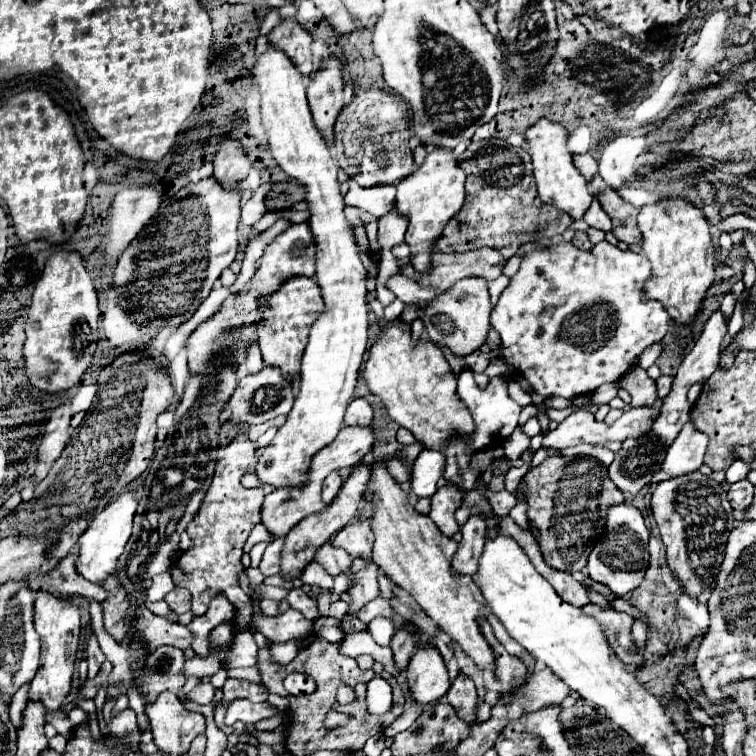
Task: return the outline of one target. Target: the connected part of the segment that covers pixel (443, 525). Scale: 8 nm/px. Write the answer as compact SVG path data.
M450 484L440 488L432 496L432 508L430 508L428 516L438 526L438 530L448 538L452 538L460 530L460 526L454 518L454 512L460 508L460 504L462 504L462 490L454 488Z

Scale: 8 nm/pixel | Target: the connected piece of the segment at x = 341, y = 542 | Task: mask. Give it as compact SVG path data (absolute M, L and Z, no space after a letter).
M354 518L342 532L338 532L332 540L336 548L344 548L348 554L356 558L370 558L372 556L372 544L374 534L370 530L370 524L366 520Z

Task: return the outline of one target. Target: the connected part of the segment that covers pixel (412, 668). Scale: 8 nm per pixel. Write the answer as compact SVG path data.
M436 648L416 650L406 668L406 678L414 702L422 706L438 702L450 688L446 664Z

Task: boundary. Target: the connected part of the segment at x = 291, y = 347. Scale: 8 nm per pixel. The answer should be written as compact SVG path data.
M296 276L290 278L286 284L282 284L282 288L270 294L266 300L270 304L270 308L262 308L266 320L256 328L262 358L266 364L282 368L282 376L290 376L290 380L298 380L298 368L300 368L302 352L306 348L310 324L314 324L314 318L318 318L318 312L322 312L320 288L312 278Z

